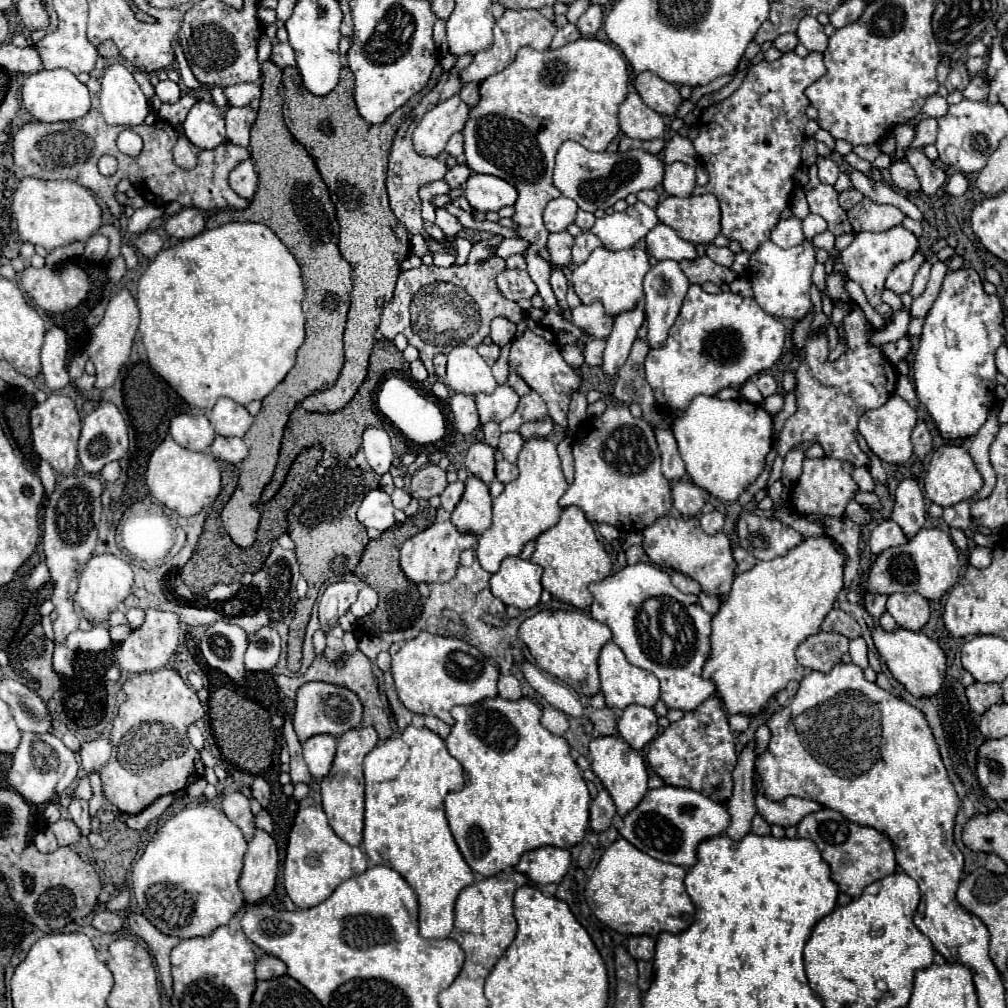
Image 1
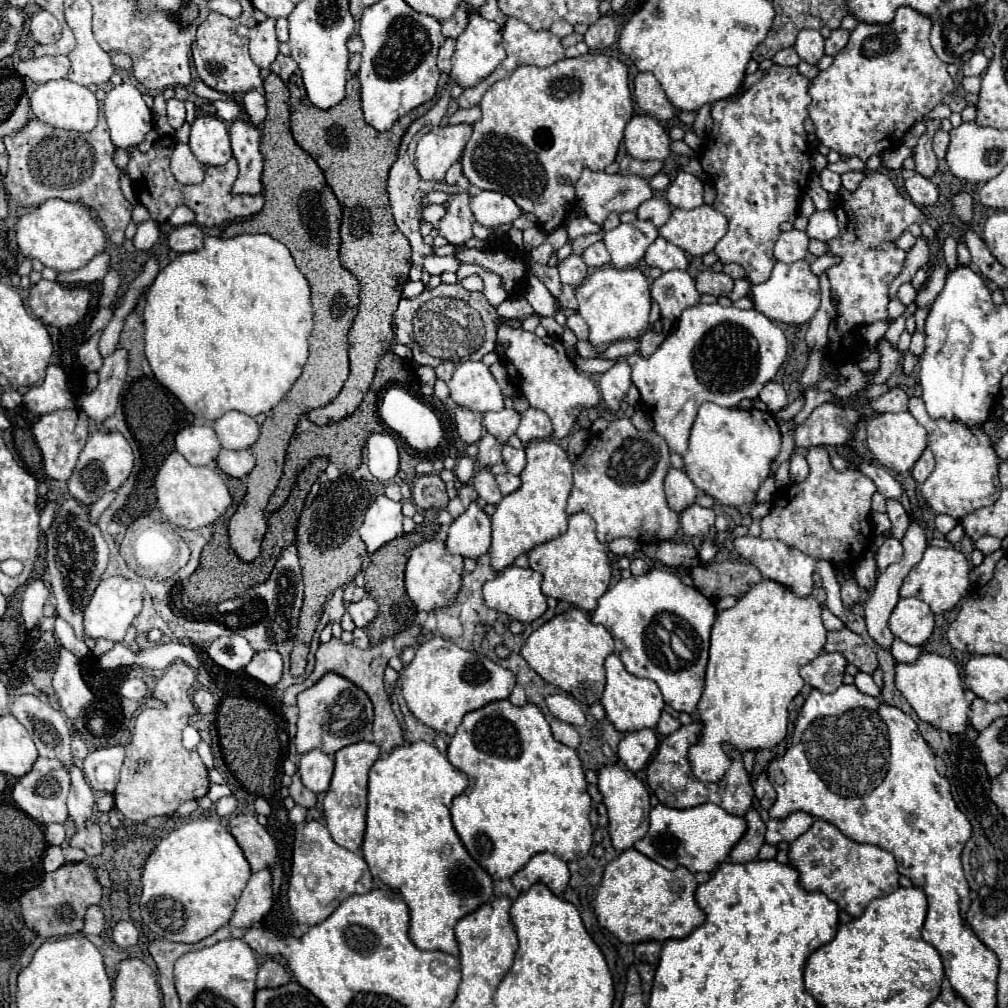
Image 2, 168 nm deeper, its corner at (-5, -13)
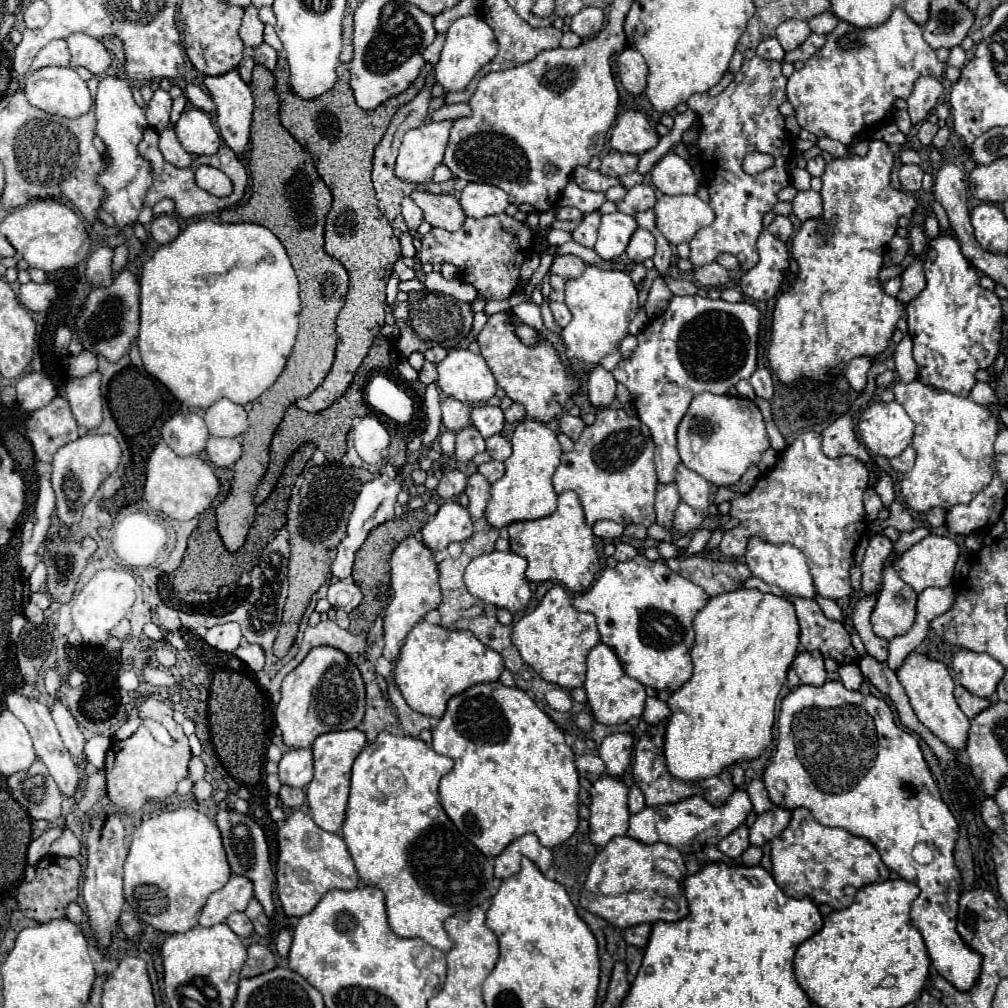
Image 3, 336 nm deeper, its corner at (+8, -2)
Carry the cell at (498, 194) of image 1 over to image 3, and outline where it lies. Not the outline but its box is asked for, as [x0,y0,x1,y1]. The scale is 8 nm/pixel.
[459,182,509,218]

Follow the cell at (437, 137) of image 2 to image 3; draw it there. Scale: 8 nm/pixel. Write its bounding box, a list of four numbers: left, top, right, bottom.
[395,122,453,182]

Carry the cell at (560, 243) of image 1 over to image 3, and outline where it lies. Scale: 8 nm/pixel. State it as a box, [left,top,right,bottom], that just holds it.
[551,254,585,278]

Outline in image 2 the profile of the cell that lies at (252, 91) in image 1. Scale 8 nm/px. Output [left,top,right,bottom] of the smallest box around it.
[214,101,238,121]

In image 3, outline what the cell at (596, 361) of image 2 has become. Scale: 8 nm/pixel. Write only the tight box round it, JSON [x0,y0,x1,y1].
[613,296,761,482]

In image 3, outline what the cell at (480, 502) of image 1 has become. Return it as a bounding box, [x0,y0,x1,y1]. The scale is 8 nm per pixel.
[423,500,473,550]

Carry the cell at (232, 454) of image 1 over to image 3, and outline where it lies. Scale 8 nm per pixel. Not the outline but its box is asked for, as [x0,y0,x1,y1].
[208,438,241,468]

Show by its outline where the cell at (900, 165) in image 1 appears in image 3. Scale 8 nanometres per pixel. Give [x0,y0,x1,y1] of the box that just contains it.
[899,166,923,192]

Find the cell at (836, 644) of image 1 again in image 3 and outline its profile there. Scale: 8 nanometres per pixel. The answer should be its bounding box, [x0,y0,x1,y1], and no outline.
[791,650,827,686]

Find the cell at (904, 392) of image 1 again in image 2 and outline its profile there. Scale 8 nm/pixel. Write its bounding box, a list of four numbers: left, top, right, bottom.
[908,395,1000,521]

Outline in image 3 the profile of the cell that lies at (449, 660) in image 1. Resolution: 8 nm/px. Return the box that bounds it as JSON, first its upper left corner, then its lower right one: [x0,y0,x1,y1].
[395,622,505,718]

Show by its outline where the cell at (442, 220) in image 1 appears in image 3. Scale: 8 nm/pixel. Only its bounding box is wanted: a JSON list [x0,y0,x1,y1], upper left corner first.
[409,190,465,230]

